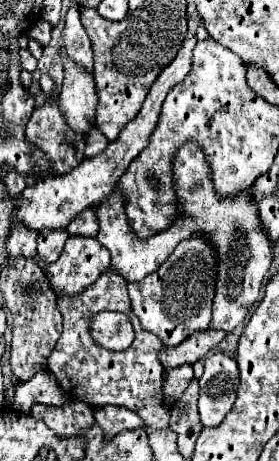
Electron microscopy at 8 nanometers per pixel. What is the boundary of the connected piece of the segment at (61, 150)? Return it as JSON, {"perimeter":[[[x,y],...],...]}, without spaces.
{"perimeter":[[[46,101],[42,107],[34,109],[34,113],[26,125],[26,141],[32,143],[34,147],[42,149],[42,153],[48,157],[50,165],[48,165],[46,175],[68,173],[72,167],[76,167],[84,159],[84,135],[72,131],[66,125],[66,121],[54,101]]]}

